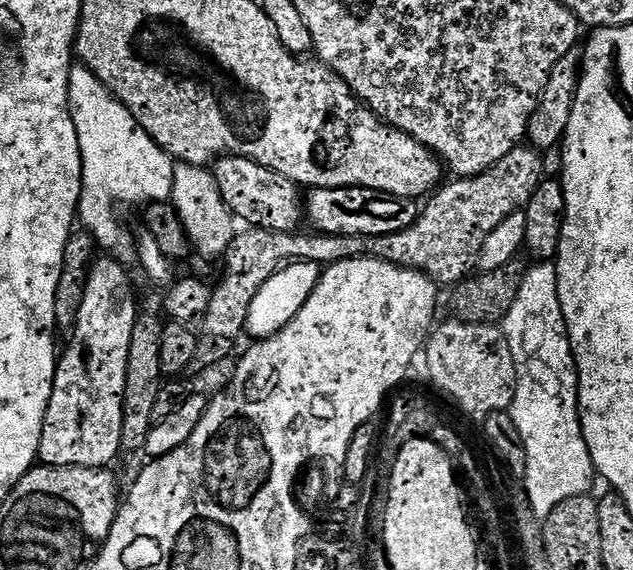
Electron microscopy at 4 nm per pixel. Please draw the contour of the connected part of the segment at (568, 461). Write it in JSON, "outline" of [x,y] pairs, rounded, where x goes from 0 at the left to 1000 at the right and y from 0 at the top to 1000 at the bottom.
{"outline":[[[844,461],[831,481],[823,481],[815,500],[809,546],[793,565],[793,586],[803,595],[803,609],[809,616],[809,630],[815,637],[815,686],[812,705],[803,719],[806,733],[815,742],[815,756],[821,756],[821,770],[831,793],[831,828],[828,856],[837,888],[853,911],[872,904],[872,896],[891,875],[924,872],[934,863],[942,832],[935,798],[929,791],[929,777],[923,777],[923,763],[916,749],[913,726],[913,646],[907,642],[907,618],[900,607],[900,589],[894,579],[894,561],[885,539],[882,516],[882,468],[875,461]]]}

